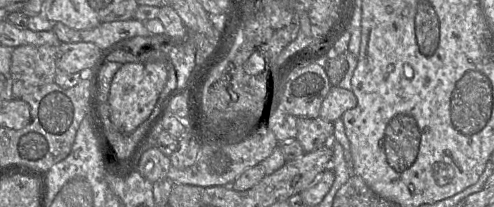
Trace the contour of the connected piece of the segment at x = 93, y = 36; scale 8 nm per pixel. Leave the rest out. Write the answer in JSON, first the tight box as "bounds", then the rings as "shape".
{"bounds":[80,19,152,50],"shape":[[[136,19],[103,22],[95,28],[80,31],[82,42],[94,43],[101,50],[106,50],[122,40],[150,35],[152,34],[145,27],[144,23]]]}

